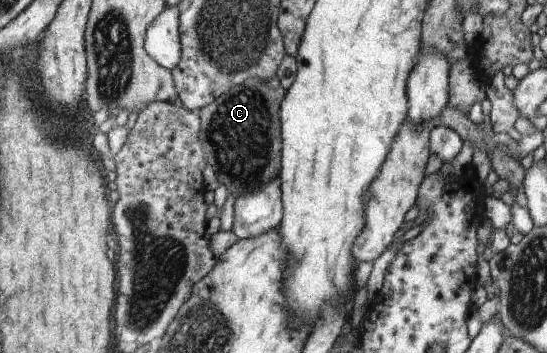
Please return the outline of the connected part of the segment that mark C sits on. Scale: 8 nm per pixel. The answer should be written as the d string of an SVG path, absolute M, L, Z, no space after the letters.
M278 76L263 81L261 78L249 78L245 87L235 87L233 91L224 93L213 103L200 109L198 113L202 119L200 137L204 141L204 150L207 153L208 163L217 171L219 182L235 198L249 195L265 187L269 181L280 177L281 153L283 153L283 134L281 108L286 97L286 90Z

